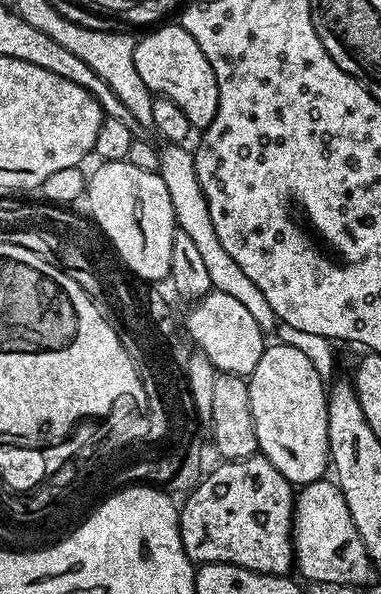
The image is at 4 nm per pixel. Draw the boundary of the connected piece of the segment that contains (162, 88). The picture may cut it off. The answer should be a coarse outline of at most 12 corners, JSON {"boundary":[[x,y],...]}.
{"boundary":[[180,24],[140,35],[135,68],[205,130],[219,88]]}

